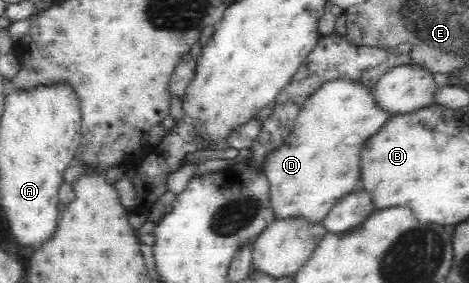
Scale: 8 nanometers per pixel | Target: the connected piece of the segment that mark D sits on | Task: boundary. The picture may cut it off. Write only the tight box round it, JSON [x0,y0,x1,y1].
[254,80,389,226]

